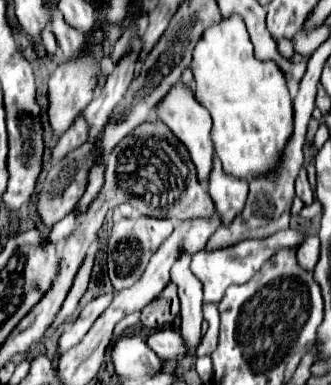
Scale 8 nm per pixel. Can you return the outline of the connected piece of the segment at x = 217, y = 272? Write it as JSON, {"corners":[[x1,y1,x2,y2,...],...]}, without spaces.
{"corners":[[284,229,272,237,266,237,266,239,246,239,246,241,232,245,232,247,218,249,212,253,206,253,206,251,194,253,192,271,204,285,204,303,218,303,230,285,246,283,248,279,252,279,262,269,264,261,268,261,276,251,280,251,282,247,298,247,304,243,304,239,306,239,306,235,302,235,300,231]]}

